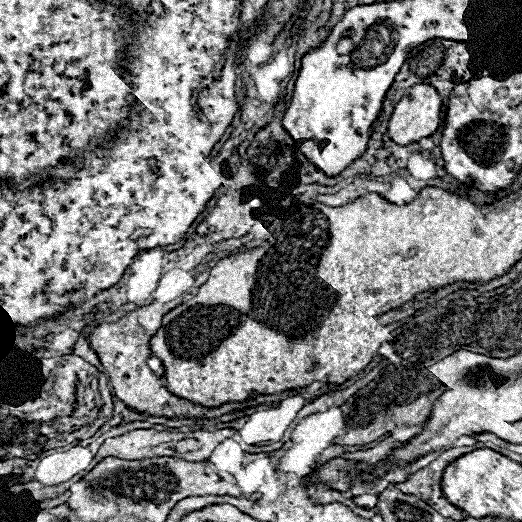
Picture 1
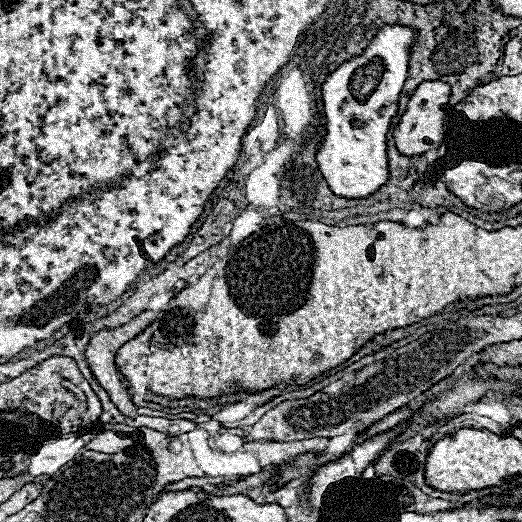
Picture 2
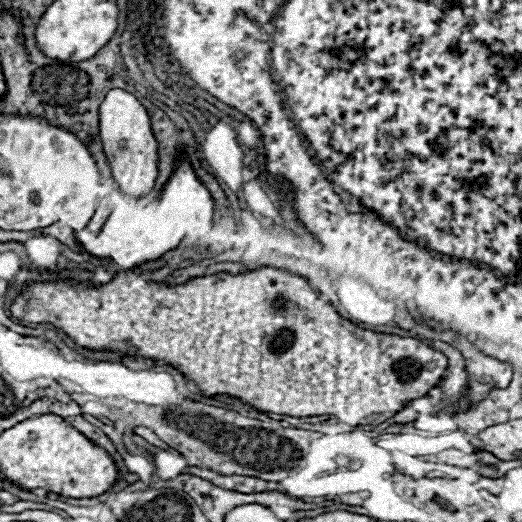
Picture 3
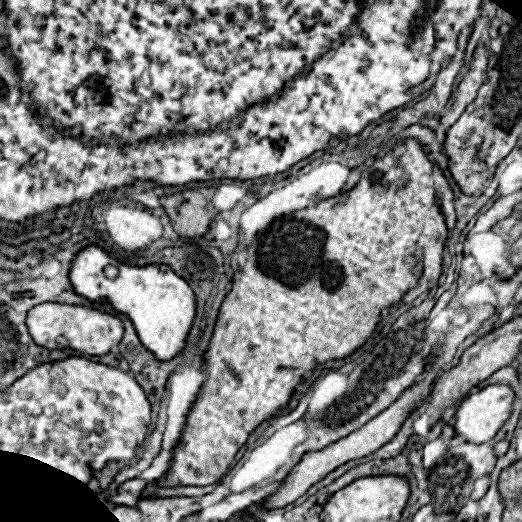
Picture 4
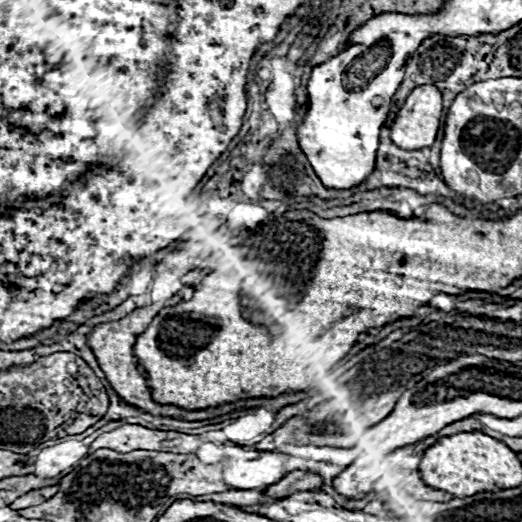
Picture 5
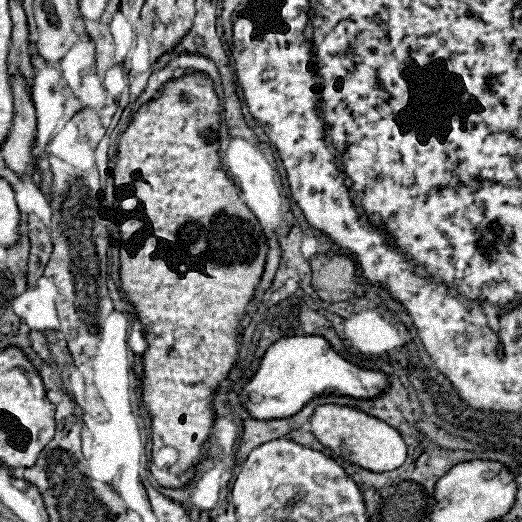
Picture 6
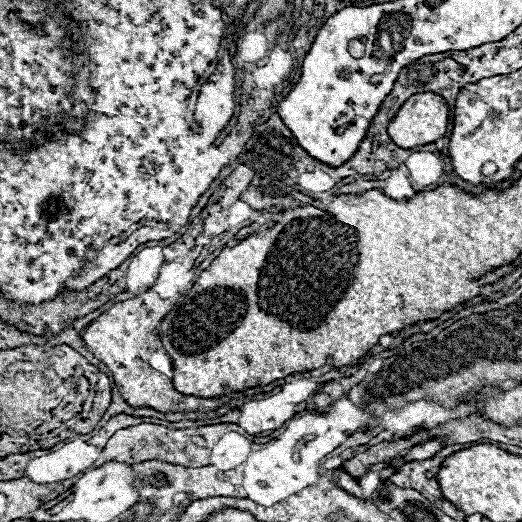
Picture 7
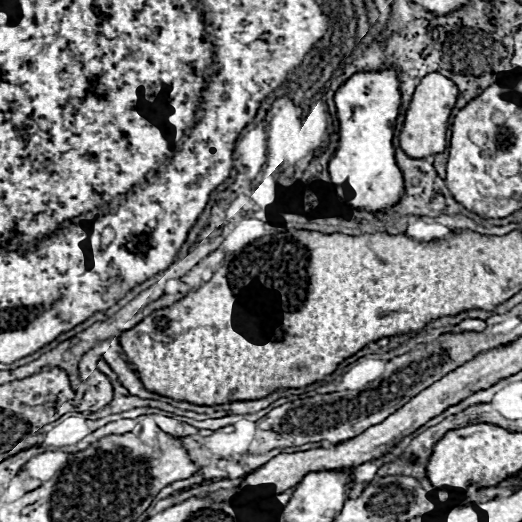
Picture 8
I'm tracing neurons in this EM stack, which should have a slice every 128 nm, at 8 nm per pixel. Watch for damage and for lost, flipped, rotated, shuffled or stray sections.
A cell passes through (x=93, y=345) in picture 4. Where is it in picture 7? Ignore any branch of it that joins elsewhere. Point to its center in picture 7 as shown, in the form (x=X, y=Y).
(x=422, y=121)

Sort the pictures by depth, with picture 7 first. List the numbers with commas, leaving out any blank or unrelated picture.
7, 1, 5, 2, 8, 4, 6, 3

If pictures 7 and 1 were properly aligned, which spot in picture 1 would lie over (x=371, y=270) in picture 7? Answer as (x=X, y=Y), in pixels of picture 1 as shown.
(x=348, y=253)

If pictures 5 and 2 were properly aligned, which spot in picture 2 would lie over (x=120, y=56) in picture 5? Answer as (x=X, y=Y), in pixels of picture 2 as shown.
(x=123, y=73)

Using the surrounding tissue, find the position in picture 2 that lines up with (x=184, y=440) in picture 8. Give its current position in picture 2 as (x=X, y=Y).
(x=177, y=442)

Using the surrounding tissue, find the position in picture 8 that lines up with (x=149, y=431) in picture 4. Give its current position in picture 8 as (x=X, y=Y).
(x=486, y=230)

